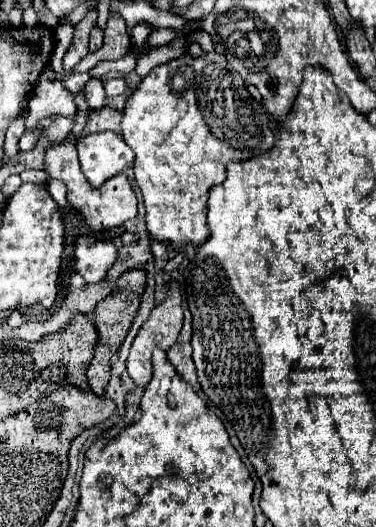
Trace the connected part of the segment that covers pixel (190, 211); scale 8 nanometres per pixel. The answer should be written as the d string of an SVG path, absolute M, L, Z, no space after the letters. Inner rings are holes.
M186 52L184 56L174 58L144 76L136 90L126 98L120 134L136 152L134 176L144 196L146 228L154 240L168 240L174 246L182 246L186 242L202 244L208 238L206 200L210 188L224 182L226 164L262 154L274 144L268 114L254 102L240 74L230 70L226 58L216 52L204 52L198 58Z

